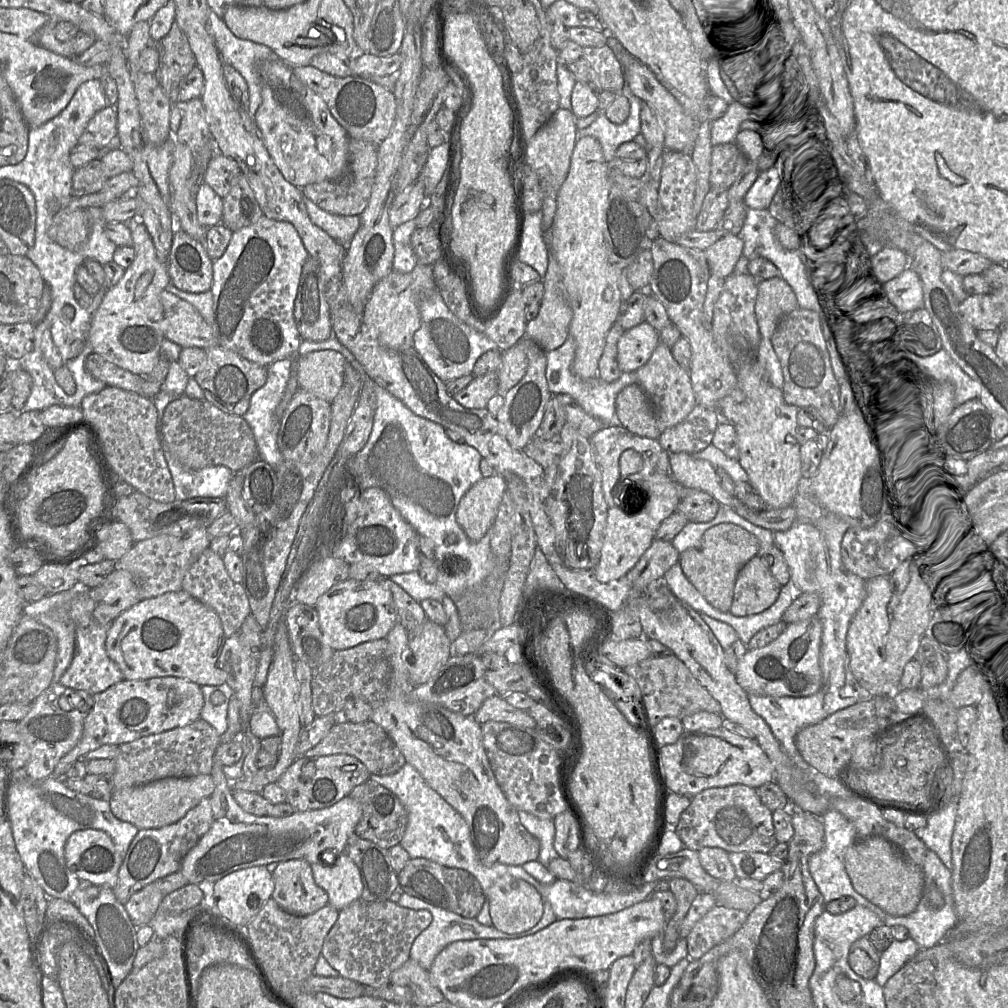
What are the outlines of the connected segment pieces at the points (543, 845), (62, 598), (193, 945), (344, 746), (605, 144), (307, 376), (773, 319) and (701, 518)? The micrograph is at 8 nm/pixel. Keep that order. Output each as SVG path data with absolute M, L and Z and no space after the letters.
M518 811L518 817L525 829L539 841L538 861L547 867L553 859L559 857L554 849L554 821L539 818L525 811Z
M76 584L69 590L45 595L38 601L25 603L23 613L50 628L58 643L53 682L58 682L69 667L75 650L75 623L69 616L71 601L80 592L91 589Z
M197 926L188 944L189 977L194 997L197 996L202 972L216 964L232 964L253 969L245 949L229 934Z
M339 717L338 722L330 729L329 733L317 745L308 750L304 756L320 757L333 754L352 755L359 759L370 773L380 776L394 774L406 763L395 742L381 726L371 720L352 723Z
M627 89L630 101L630 113L625 122L621 124L612 123L604 111L586 128L578 130L579 136L592 136L597 139L602 147L603 155L608 162L615 157L619 146L632 141L636 135L641 133L640 111L642 100Z
M319 350L291 357L296 365L299 388L328 403L339 393L346 359L334 350Z
M780 278L759 281L755 317L761 338L771 339L779 320L798 308L791 288Z
M680 486L676 510L688 521L704 523L712 520L718 512L720 503L710 494L694 488Z

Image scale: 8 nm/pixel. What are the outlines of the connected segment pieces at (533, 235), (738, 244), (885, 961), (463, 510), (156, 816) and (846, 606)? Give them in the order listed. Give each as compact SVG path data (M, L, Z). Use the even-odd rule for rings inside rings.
M542 211L526 213L518 260L535 269L542 279L548 267L548 246L542 230Z
M725 235L704 251L711 274L726 280L733 274L742 256L743 241L739 235Z
M910 937L903 941L894 940L889 947L880 953L879 968L875 981L881 986L885 986L887 981L902 966L912 959L920 950L917 943Z
M499 474L482 477L461 498L456 521L472 542L479 541L491 527L507 485Z
M211 774L190 777L167 777L145 785L113 791L109 799L113 815L140 829L160 828L172 824L214 791Z
M801 478L792 506L795 509L795 520L787 531L774 532L774 544L782 551L789 567L791 582L799 593L815 593L821 599L821 605L817 613L822 624L822 636L820 646L820 666L822 671L822 685L815 694L807 697L770 696L748 694L749 704L752 709L762 717L769 725L784 752L793 763L801 770L810 770L810 766L800 754L796 743L796 734L804 727L814 725L833 713L854 705L858 702L852 695L850 686L846 684L846 661L849 660L847 650L847 633L854 615L861 607L866 596L866 581L856 574L849 572L843 565L841 555L841 543L846 530L852 524L848 519L827 511L816 499L810 489L810 479Z

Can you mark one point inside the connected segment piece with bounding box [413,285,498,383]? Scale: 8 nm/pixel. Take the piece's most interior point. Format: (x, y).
(450, 348)

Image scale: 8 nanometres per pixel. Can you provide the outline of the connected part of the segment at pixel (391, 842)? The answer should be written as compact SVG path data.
M369 779L356 786L350 796L362 806L362 815L354 830L356 835L386 849L400 843L408 823L408 813L394 793Z

